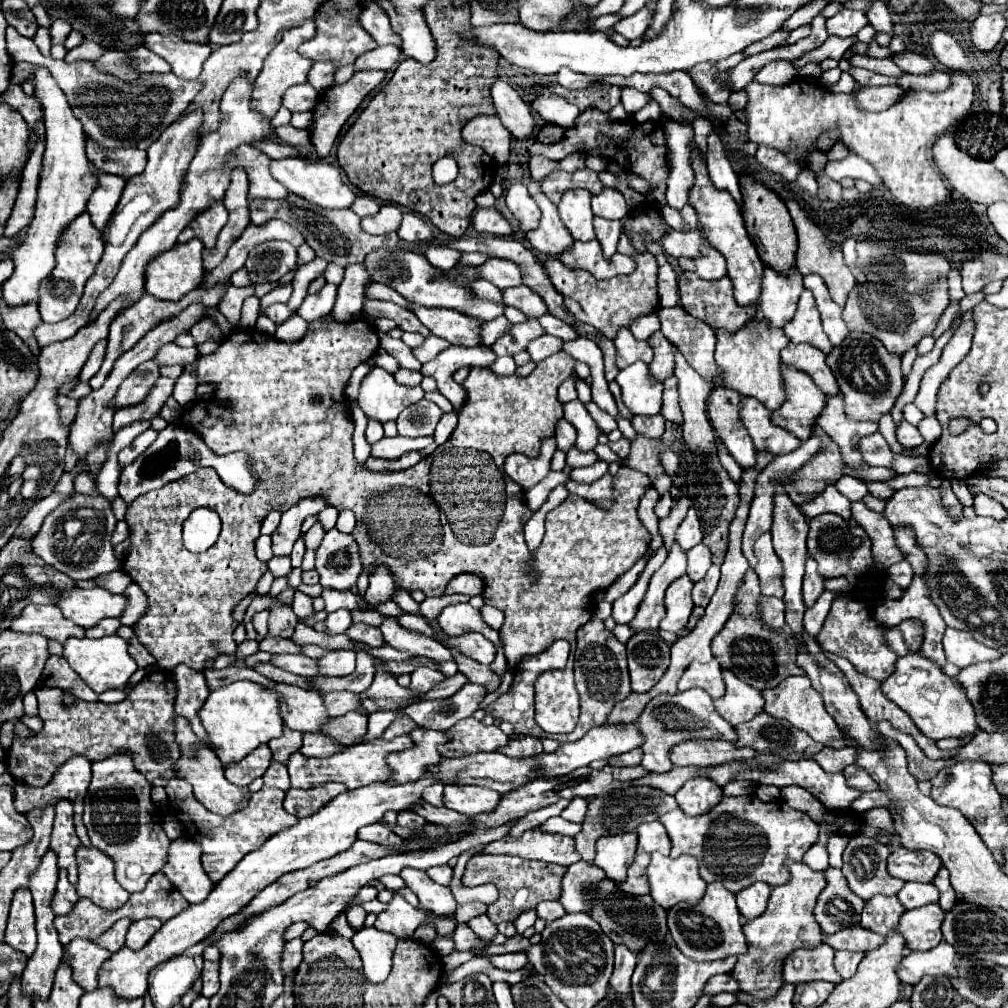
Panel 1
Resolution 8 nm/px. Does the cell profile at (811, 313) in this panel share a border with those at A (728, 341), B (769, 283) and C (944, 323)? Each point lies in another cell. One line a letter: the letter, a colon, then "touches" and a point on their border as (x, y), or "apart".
A: touches (785, 334)
B: touches (795, 309)
C: apart

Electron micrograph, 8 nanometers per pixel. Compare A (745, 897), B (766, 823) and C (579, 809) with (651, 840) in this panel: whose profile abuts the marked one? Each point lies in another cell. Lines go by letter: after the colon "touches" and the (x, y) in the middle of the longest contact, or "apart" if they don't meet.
A: apart
B: touches (667, 834)
C: apart

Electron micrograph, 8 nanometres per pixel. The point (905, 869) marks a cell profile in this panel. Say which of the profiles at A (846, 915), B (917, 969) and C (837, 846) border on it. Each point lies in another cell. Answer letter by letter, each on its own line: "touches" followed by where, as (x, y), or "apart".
A: apart
B: apart
C: apart

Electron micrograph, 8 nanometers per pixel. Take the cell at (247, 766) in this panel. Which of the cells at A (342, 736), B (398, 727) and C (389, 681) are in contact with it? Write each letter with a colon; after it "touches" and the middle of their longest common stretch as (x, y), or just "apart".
A: apart
B: apart
C: apart

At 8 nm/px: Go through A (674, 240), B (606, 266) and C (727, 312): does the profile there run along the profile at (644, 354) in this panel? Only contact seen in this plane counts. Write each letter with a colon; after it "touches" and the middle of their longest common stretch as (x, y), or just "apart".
A: apart
B: apart
C: apart

